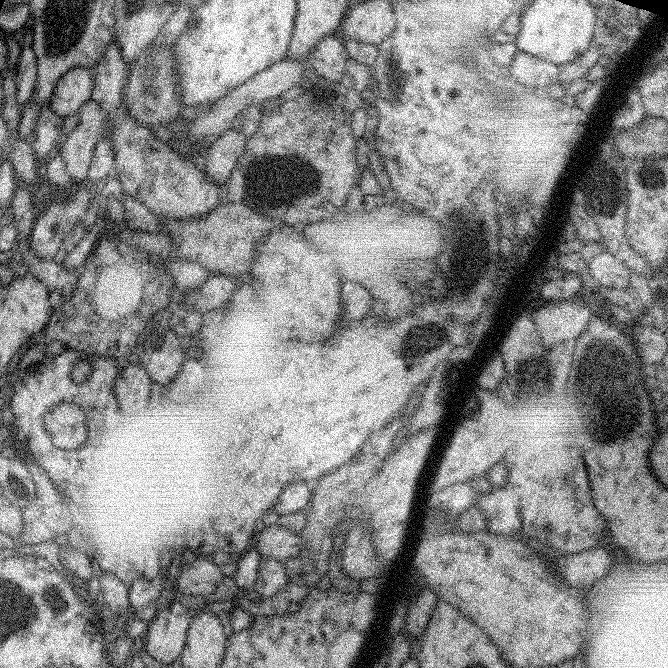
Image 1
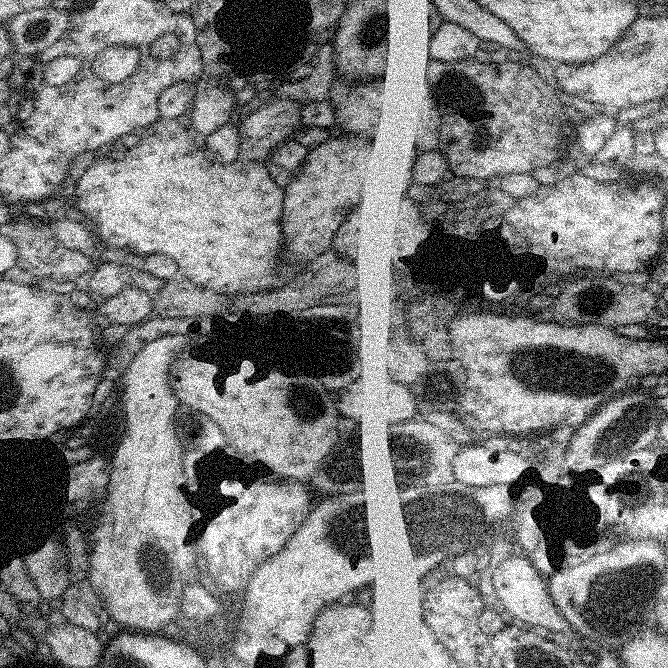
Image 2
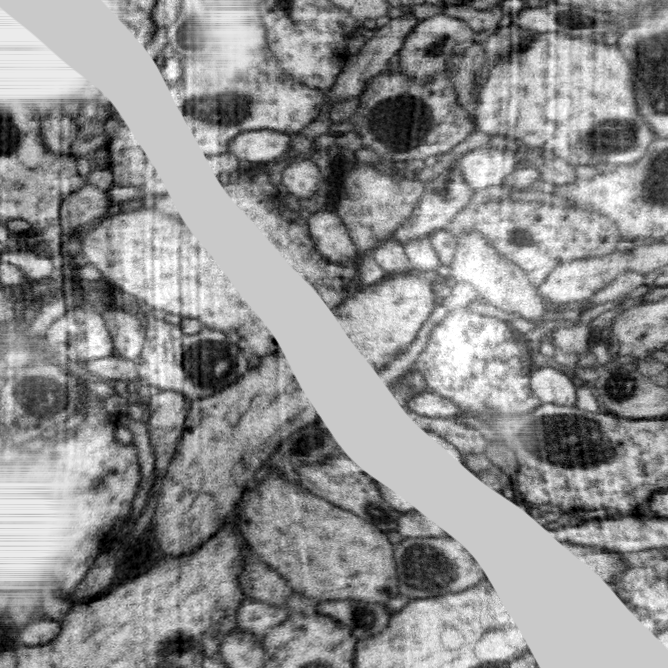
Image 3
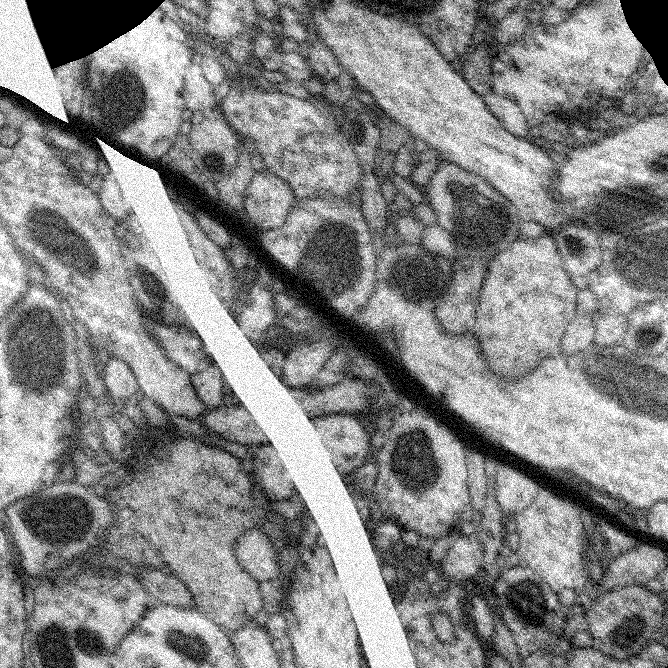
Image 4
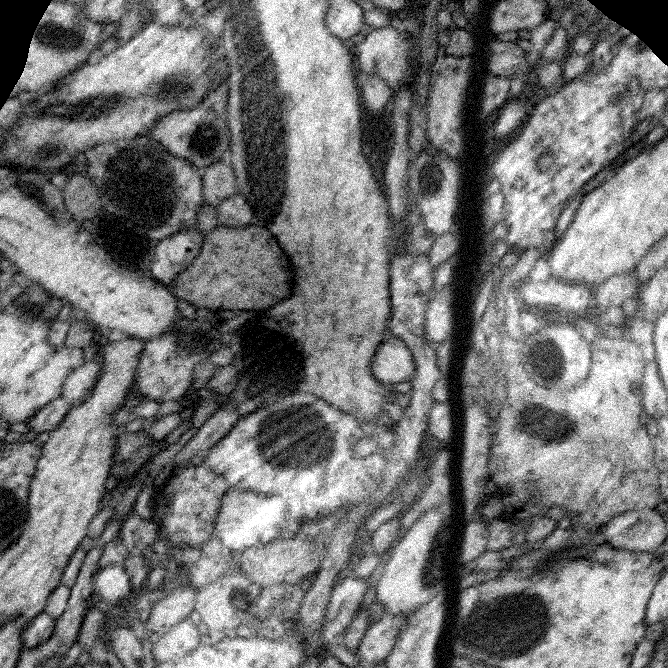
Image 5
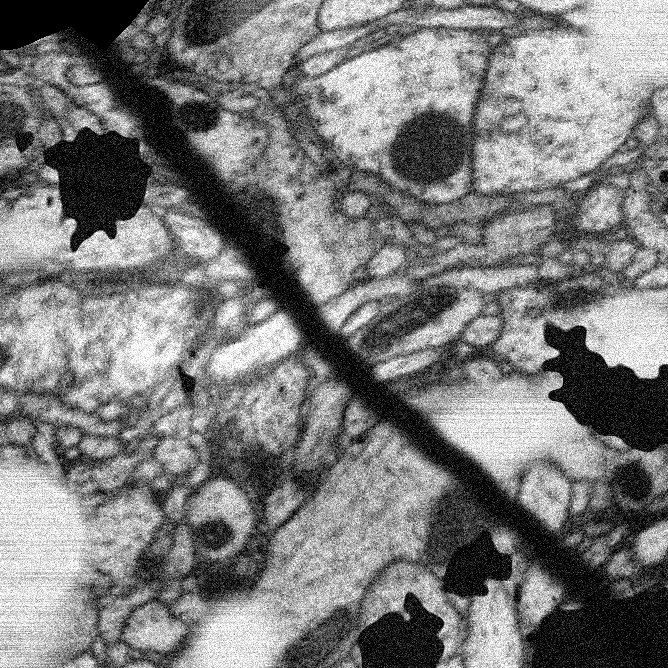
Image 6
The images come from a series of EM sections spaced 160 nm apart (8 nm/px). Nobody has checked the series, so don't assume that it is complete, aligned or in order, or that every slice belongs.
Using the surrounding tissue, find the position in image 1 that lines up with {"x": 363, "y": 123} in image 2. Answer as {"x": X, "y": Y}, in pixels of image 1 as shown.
{"x": 272, "y": 249}

